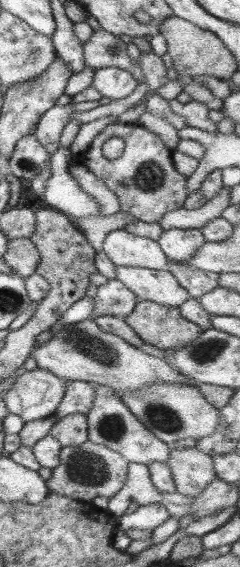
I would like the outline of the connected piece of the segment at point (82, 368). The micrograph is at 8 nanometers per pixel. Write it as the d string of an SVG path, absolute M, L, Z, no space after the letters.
M88 319L72 325L54 323L50 327L52 339L44 341L32 349L28 357L36 358L36 365L52 372L65 380L87 381L89 384L108 385L117 391L134 393L152 385L152 383L166 383L166 385L193 385L193 381L176 371L165 359L152 356L121 337L106 333L96 325L96 321Z

